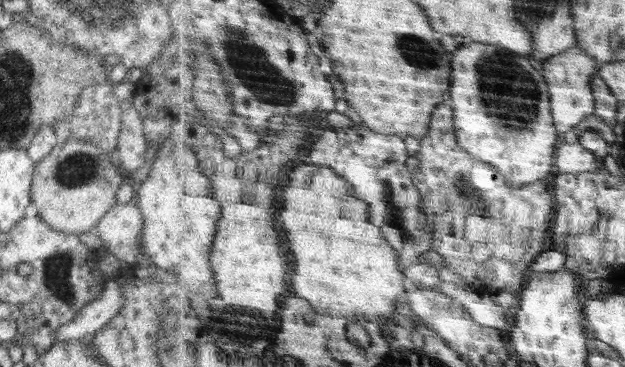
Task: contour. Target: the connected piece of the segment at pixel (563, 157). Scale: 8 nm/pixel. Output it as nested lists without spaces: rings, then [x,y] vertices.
[[[567,141],[562,142],[555,157],[556,173],[566,173],[570,177],[593,172],[601,167],[604,167],[603,160],[599,160],[594,152]]]

